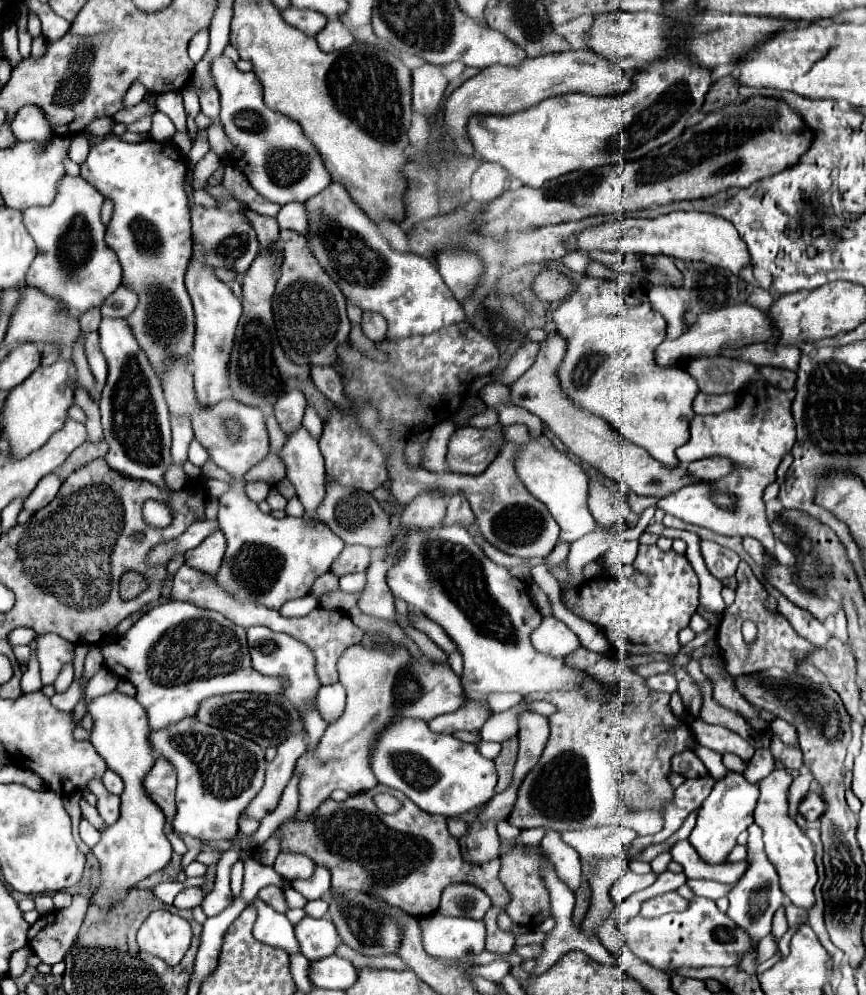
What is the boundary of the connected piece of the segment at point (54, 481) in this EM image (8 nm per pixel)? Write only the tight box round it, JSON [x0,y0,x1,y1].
[23,474,62,514]

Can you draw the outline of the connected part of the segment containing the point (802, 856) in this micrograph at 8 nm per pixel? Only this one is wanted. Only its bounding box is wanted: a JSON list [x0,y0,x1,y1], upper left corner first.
[755,770,817,908]

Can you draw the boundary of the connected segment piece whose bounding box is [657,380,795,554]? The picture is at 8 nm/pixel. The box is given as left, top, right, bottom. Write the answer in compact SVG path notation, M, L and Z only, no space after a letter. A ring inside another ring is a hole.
M755 380L743 392L739 392L739 406L713 416L695 416L689 422L689 442L675 451L680 464L685 467L695 460L720 456L733 460L733 470L710 484L681 488L671 496L661 498L657 508L671 516L683 518L685 522L709 528L717 534L753 536L765 546L769 554L773 554L775 536L765 514L763 492L775 482L775 470L781 458L789 454L795 444L795 422L791 414L793 398L795 390L781 390L765 380ZM717 494L733 498L733 508L719 508L713 502L713 496Z

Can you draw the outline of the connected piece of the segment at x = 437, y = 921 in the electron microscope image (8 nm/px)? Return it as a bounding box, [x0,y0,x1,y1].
[421,912,485,962]

